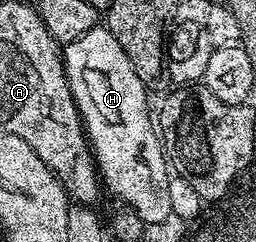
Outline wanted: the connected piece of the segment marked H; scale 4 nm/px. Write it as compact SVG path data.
M97 26L81 34L81 38L77 38L72 44L66 45L61 55L63 68L67 71L67 85L71 87L75 105L79 108L79 118L83 121L95 157L102 187L106 191L108 188L121 200L119 202L132 208L142 218L144 225L163 224L167 219L171 220L173 215L167 189L169 160L165 155L165 145L160 133L153 123L153 116L151 120L151 112L147 109L149 88L141 78L137 78L137 70L133 70L133 62L129 62L125 50L121 50L121 42L117 42L117 38L113 38L113 34L105 26Z

